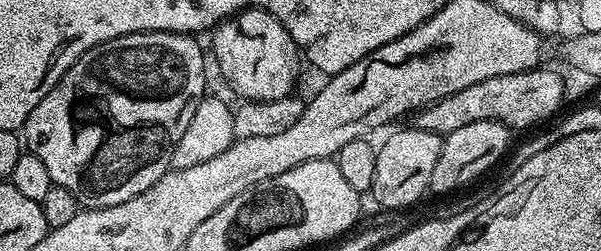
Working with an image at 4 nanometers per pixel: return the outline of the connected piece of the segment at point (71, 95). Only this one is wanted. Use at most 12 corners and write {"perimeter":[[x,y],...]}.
{"perimeter":[[195,35],[89,49],[21,128],[54,186],[121,205],[208,94]]}

